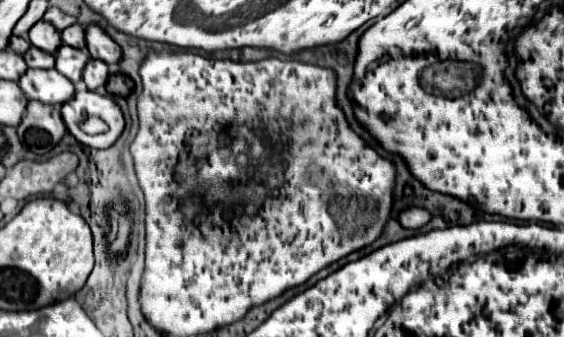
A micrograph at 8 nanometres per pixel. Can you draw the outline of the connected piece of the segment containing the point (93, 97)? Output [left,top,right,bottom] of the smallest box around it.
[62,91,124,149]

